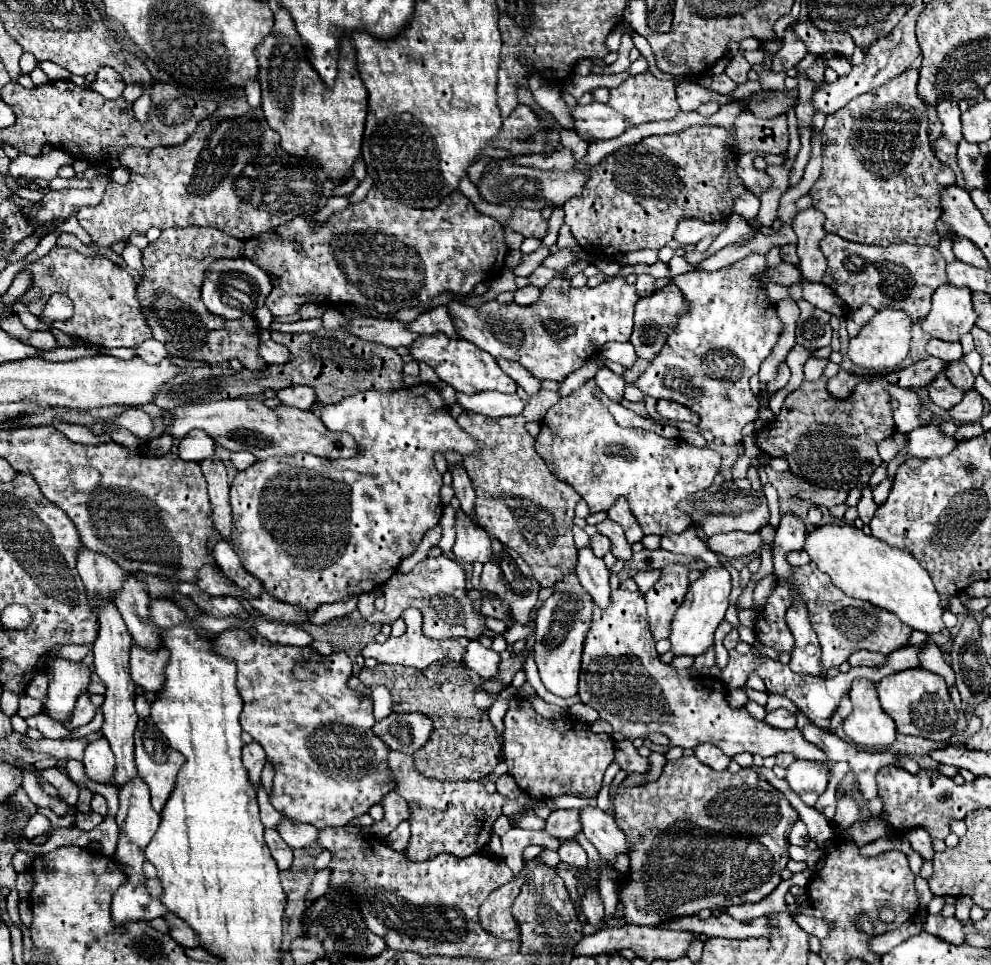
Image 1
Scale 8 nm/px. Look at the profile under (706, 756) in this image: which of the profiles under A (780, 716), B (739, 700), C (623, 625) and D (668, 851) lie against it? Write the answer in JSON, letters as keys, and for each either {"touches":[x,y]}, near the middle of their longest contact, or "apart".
{"A":"apart","B":"apart","C":{"touches":[716,746]},"D":{"touches":[708,764]}}

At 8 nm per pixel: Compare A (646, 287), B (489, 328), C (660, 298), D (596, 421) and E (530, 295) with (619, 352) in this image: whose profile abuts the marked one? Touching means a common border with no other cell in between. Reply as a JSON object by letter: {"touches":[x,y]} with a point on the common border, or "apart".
{"A":"apart","B":{"touches":[612,341]},"C":{"touches":[634,348]},"D":"apart","E":"apart"}

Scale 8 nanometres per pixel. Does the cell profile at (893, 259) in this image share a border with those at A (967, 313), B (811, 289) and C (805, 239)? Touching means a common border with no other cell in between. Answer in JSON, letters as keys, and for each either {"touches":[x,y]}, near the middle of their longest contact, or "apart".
{"A":{"touches":[931,296]},"B":{"touches":[837,295]},"C":{"touches":[824,256]}}

